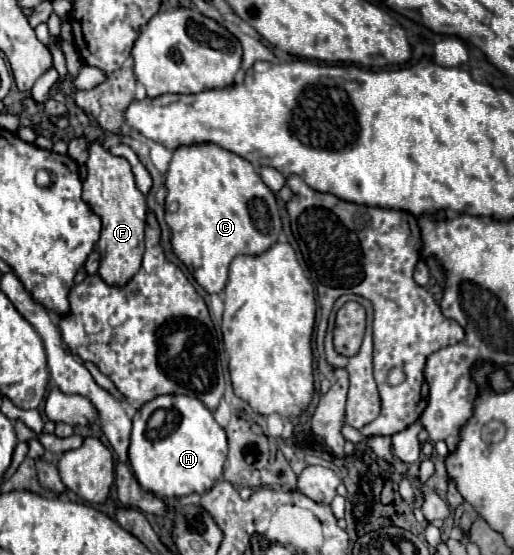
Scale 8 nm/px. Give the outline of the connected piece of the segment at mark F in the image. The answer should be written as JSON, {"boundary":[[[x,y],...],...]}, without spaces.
{"boundary":[[[100,143],[90,145],[90,157],[86,161],[86,169],[88,177],[84,181],[82,199],[102,221],[102,233],[98,241],[98,253],[100,253],[98,275],[110,287],[124,287],[138,273],[144,255],[146,197],[136,187],[130,163],[122,157],[114,157]]]}

